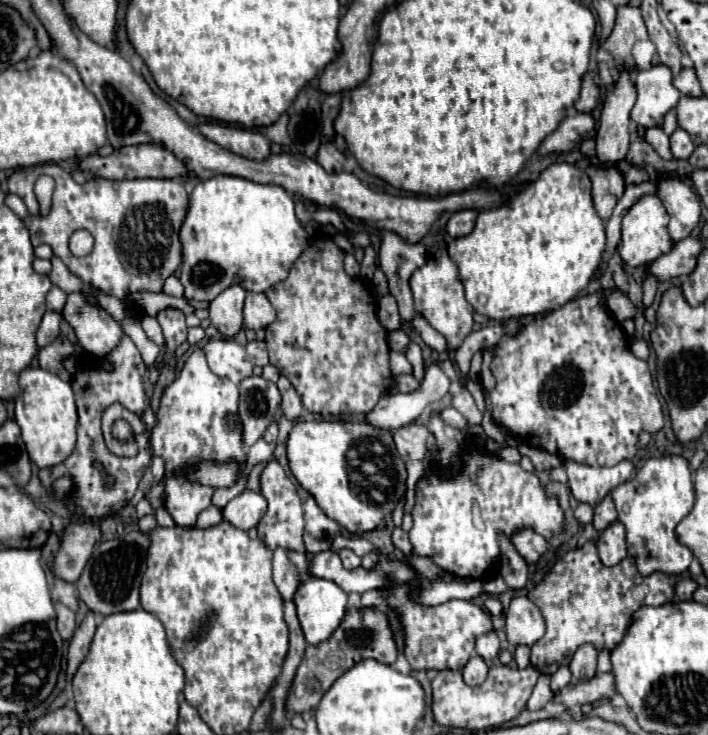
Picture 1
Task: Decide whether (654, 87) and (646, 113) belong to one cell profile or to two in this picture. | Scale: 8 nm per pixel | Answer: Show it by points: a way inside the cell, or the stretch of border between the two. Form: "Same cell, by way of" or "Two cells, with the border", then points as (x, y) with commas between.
Same cell, by way of (648, 100)

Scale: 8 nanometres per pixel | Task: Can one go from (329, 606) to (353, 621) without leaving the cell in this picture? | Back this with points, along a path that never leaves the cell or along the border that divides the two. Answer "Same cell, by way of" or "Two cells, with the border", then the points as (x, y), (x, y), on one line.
Two cells, with the border (307, 645), (316, 645), (327, 640), (340, 625), (350, 606)

